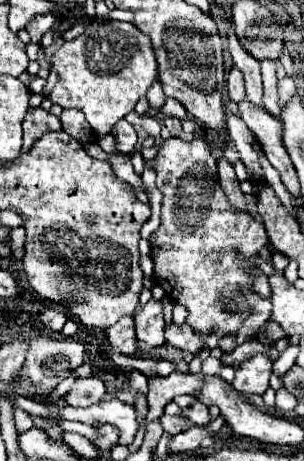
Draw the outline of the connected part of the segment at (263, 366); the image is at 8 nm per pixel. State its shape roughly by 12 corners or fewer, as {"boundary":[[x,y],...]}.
{"boundary":[[255,355],[235,371],[233,387],[243,395],[263,395],[271,361]]}

